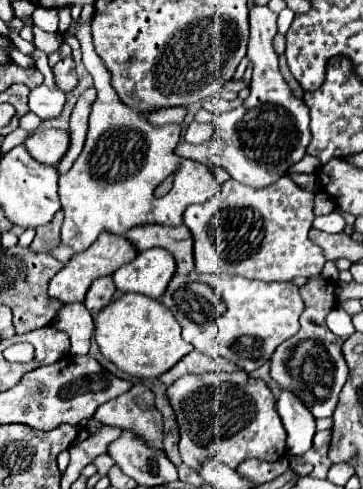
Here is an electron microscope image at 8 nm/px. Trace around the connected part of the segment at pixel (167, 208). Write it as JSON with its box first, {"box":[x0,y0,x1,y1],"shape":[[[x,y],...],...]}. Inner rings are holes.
{"box":[59,20,219,252],"shape":[[[73,20],[67,32],[63,32],[63,36],[75,36],[79,40],[81,52],[83,52],[83,64],[87,72],[93,76],[95,90],[97,90],[97,100],[89,116],[89,132],[87,132],[85,148],[75,160],[73,168],[59,178],[59,200],[65,212],[65,222],[61,228],[63,244],[71,246],[75,252],[83,252],[95,242],[95,238],[103,230],[111,234],[125,234],[129,228],[139,226],[139,224],[165,224],[165,226],[183,224],[183,212],[187,206],[207,202],[219,192],[219,182],[213,176],[211,168],[195,160],[183,160],[173,154],[173,148],[181,132],[179,124],[165,124],[165,126],[155,128],[155,124],[145,120],[139,110],[127,108],[123,102],[119,102],[119,98],[115,96],[115,90],[109,84],[109,72],[107,68],[103,68],[103,62],[97,58],[93,50],[89,22],[83,24],[81,20]],[[167,176],[173,176],[173,188],[165,196],[157,198],[153,192]]]}

